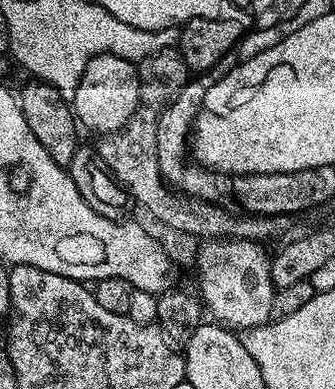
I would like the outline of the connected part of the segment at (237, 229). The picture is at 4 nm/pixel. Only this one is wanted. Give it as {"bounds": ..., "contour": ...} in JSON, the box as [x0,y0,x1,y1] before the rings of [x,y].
{"bounds":[97,106,293,241],"contour":[[[140,106],[139,110],[135,112],[135,116],[125,124],[122,131],[110,137],[100,138],[97,143],[107,167],[114,168],[116,172],[129,171],[133,176],[132,179],[124,178],[122,185],[140,208],[154,212],[167,225],[198,237],[268,241],[267,239],[283,235],[290,229],[291,222],[293,222],[290,215],[263,216],[240,213],[241,215],[235,216],[215,207],[205,211],[200,206],[202,205],[200,202],[191,202],[182,194],[172,190],[163,179],[161,166],[158,165],[157,125],[159,124],[159,114],[160,112],[154,107]]]}

